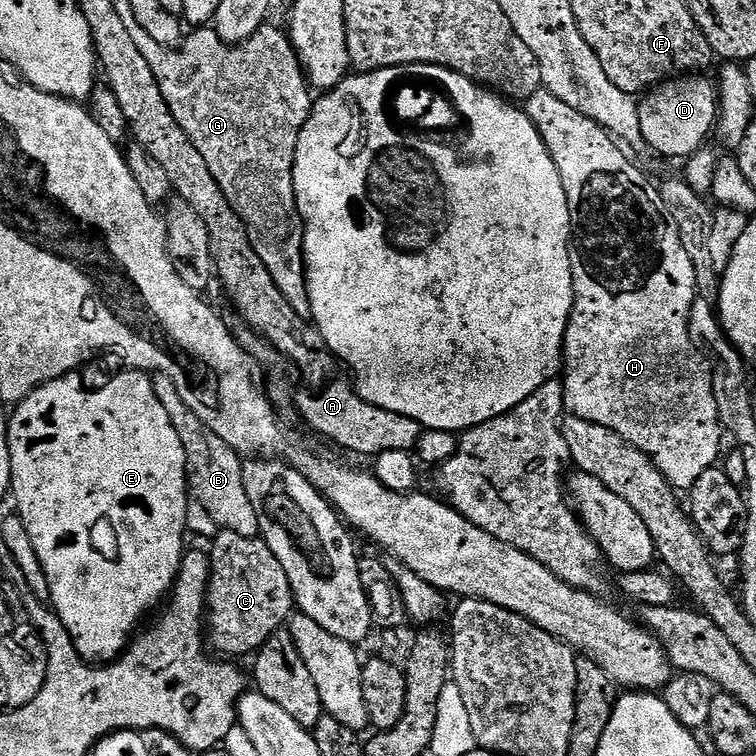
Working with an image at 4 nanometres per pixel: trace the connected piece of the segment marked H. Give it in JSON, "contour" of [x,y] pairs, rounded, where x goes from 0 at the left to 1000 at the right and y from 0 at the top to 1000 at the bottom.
{"contour":[[[724,119],[708,122],[696,134],[696,147],[701,161],[712,172],[717,188],[722,188],[722,198],[728,198],[728,209],[733,209],[733,220],[738,220],[738,235],[743,235],[743,251],[749,251],[749,267],[754,272],[757,290],[757,311],[754,313],[754,352],[757,353],[757,414],[749,431],[746,443],[746,474],[743,478],[743,507],[746,509],[746,537],[755,549],[775,553],[775,558],[786,558],[791,563],[802,563],[812,569],[828,585],[833,585],[844,595],[849,595],[862,607],[862,615],[877,627],[884,639],[896,648],[913,648],[923,632],[929,632],[933,622],[943,618],[954,607],[952,603],[952,566],[955,571],[955,552],[950,542],[950,532],[944,526],[942,509],[942,485],[937,483],[937,472],[927,466],[926,459],[915,450],[910,435],[913,405],[923,390],[919,376],[918,351],[907,336],[906,327],[898,313],[898,307],[889,291],[881,288],[872,259],[872,247],[864,245],[852,234],[847,222],[840,222],[831,213],[831,206],[824,194],[794,164],[775,156],[759,140],[743,135]]]}

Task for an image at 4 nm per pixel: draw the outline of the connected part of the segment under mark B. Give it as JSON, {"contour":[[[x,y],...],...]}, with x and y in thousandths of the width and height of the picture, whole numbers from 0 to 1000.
{"contour":[[[213,491],[201,497],[201,509],[209,521],[209,532],[225,548],[225,558],[235,569],[235,579],[241,579],[241,595],[246,595],[246,622],[249,628],[249,648],[253,660],[258,665],[266,667],[278,679],[278,685],[283,685],[287,700],[320,706],[321,709],[344,709],[341,696],[341,680],[336,680],[336,669],[331,665],[331,653],[325,653],[325,638],[320,638],[319,599],[310,597],[246,532],[241,532],[241,521],[235,521],[235,511],[225,500],[225,495]]]}

